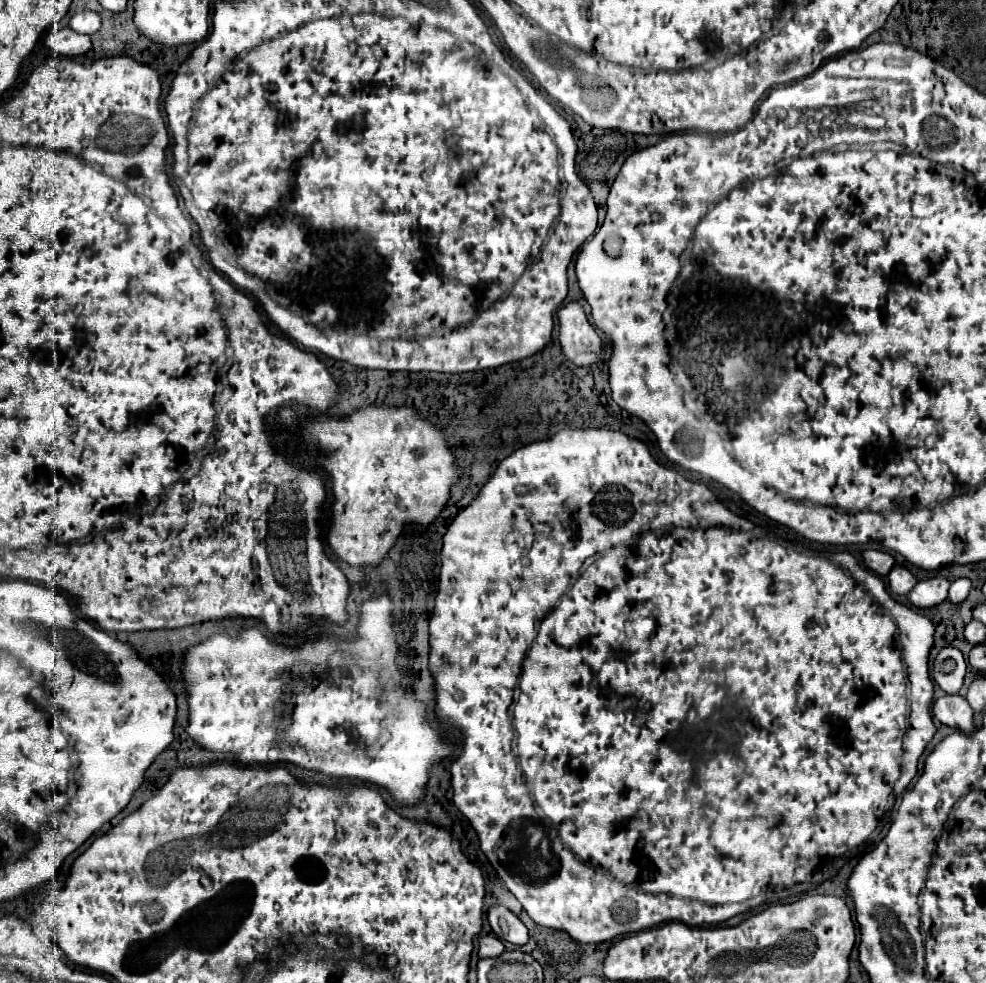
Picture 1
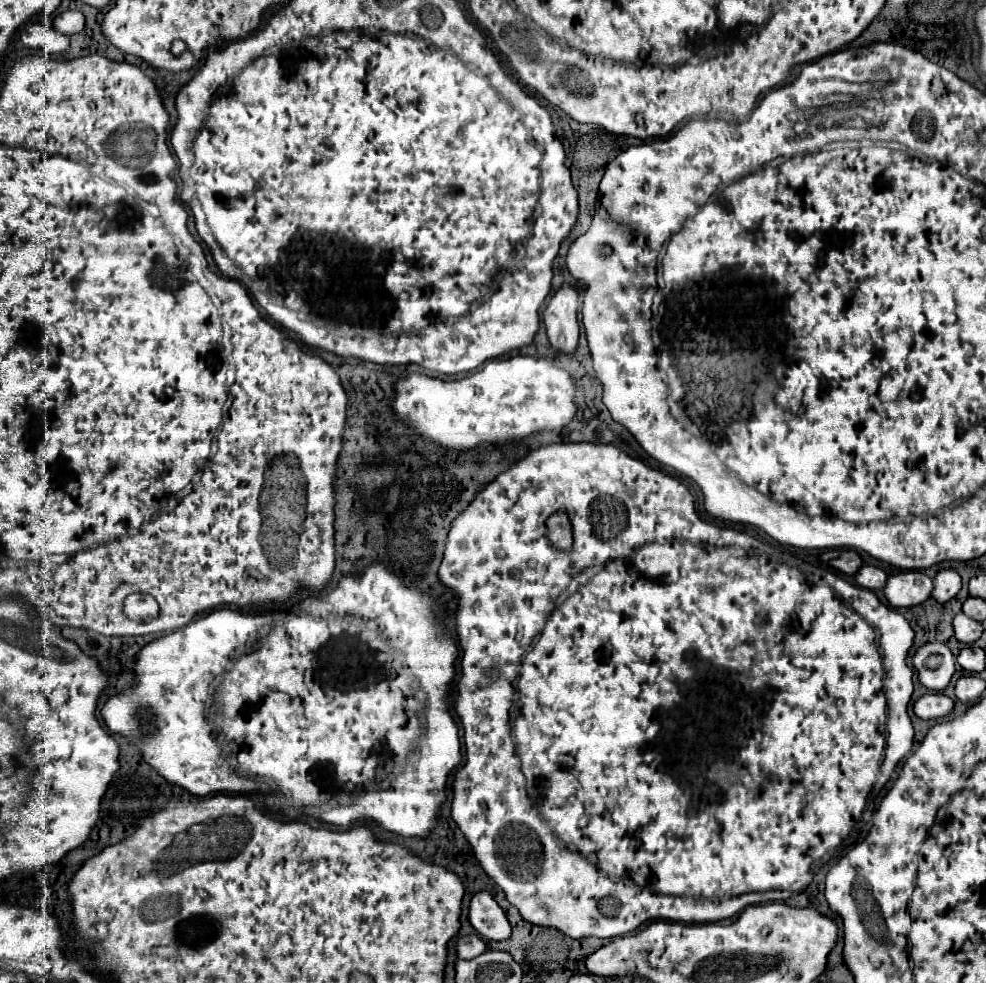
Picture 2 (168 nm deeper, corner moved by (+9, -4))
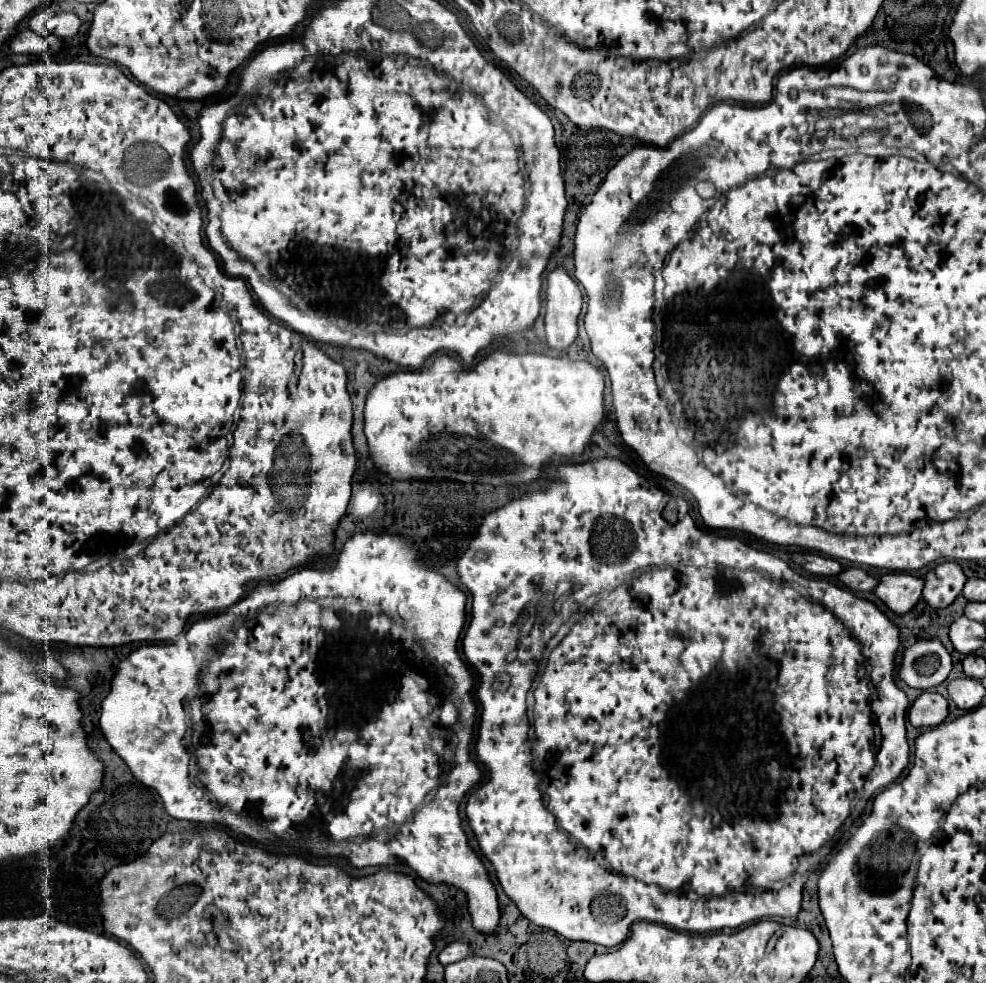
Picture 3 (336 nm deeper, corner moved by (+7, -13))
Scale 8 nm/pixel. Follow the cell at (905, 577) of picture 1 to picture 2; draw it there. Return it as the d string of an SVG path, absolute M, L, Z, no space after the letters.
M867 564L855 576L857 584L863 588L869 588L869 590L881 590L887 584L887 578L889 576L885 570L881 570L877 566L867 566Z

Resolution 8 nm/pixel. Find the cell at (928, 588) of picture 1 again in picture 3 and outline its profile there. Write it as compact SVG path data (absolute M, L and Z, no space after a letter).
M887 573L879 577L873 593L897 615L911 611L921 599L923 579L909 573Z

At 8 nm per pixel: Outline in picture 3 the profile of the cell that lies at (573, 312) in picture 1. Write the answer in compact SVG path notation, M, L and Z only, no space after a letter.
M555 267L547 275L547 343L553 349L567 349L577 337L577 317L581 313L583 295L577 281L565 267Z

